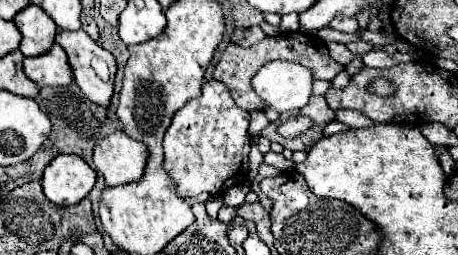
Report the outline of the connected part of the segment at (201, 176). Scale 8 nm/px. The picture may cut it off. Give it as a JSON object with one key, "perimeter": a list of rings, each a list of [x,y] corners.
{"perimeter":[[[209,80],[203,84],[201,98],[185,104],[175,116],[165,134],[163,148],[165,148],[165,168],[177,184],[177,194],[181,198],[193,198],[203,192],[207,194],[225,194],[231,186],[243,184],[249,174],[249,112],[241,110],[231,94],[229,88],[219,80]]]}

